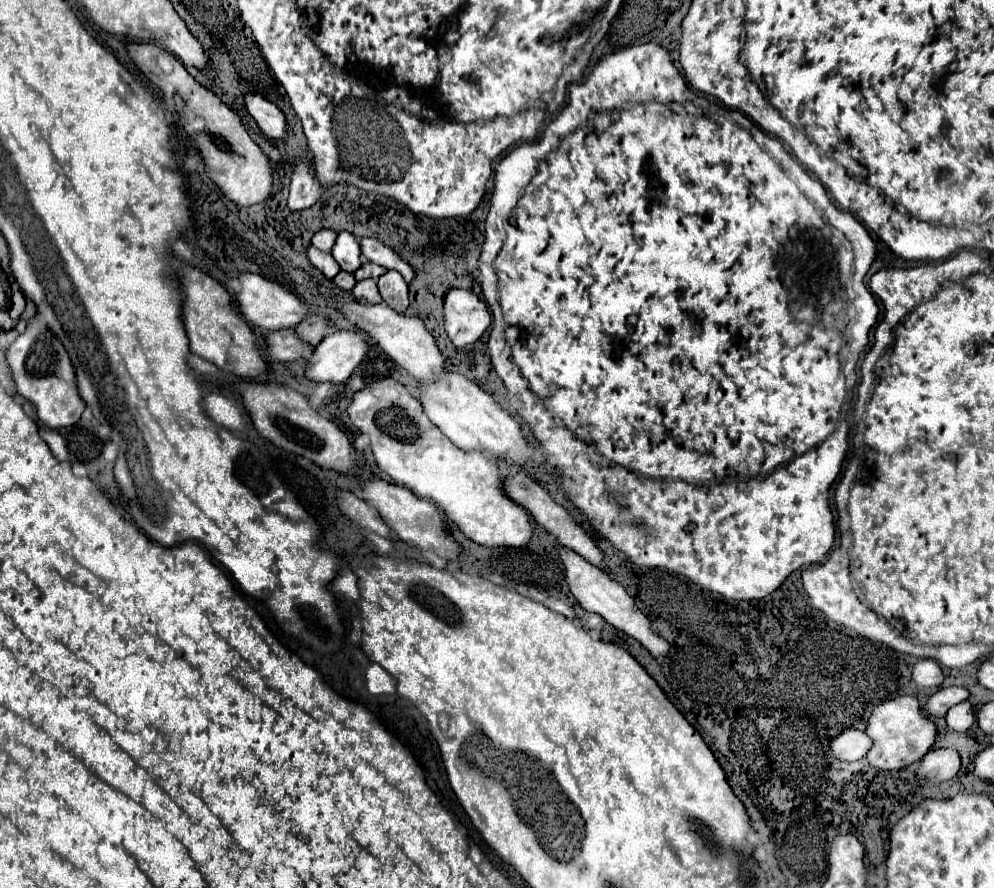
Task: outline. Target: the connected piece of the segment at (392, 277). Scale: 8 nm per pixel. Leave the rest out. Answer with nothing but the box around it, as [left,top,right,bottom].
[378,270,408,312]

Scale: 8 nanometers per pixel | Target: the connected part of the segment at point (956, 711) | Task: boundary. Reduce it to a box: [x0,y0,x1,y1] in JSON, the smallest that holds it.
[946,700,974,732]

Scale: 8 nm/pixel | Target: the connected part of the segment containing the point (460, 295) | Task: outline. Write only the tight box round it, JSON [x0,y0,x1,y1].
[444,290,492,348]

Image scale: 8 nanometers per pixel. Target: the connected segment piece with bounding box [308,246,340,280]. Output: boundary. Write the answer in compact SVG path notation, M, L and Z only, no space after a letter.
M310 246L308 248L308 258L310 258L310 262L326 276L326 278L334 278L338 272L340 272L340 266L338 266L338 262L332 258L332 254L328 254L328 252L320 252L320 250L316 250L314 246Z

